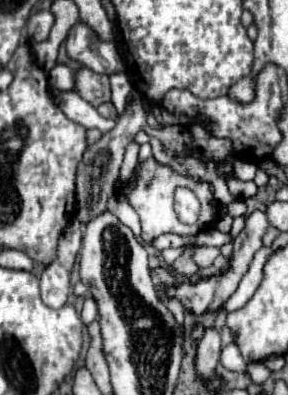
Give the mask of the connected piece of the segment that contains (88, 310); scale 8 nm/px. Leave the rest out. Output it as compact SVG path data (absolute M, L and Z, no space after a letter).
M86 296L86 300L84 300L84 310L82 310L82 320L84 320L84 324L90 324L90 322L96 318L96 314L98 314L98 302L94 302L94 298Z

